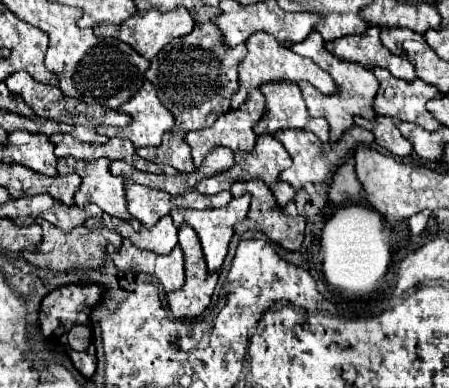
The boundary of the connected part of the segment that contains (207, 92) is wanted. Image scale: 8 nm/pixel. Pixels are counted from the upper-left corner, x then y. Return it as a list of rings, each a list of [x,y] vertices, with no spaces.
[[[194,20],[194,22],[196,22],[194,30],[190,34],[178,38],[176,42],[166,44],[160,50],[160,54],[150,60],[150,68],[146,70],[146,78],[154,84],[160,102],[174,114],[176,124],[168,132],[168,136],[162,138],[160,146],[156,146],[156,148],[148,146],[148,148],[138,148],[136,150],[138,156],[142,156],[144,160],[150,160],[150,162],[156,162],[156,164],[170,164],[178,172],[192,172],[196,168],[192,164],[190,150],[188,150],[188,144],[184,142],[184,136],[190,130],[200,130],[200,128],[212,126],[218,120],[220,114],[226,114],[230,110],[230,98],[238,90],[238,64],[246,56],[246,46],[244,44],[238,44],[234,48],[226,46],[224,38],[222,38],[222,32],[210,20]]]

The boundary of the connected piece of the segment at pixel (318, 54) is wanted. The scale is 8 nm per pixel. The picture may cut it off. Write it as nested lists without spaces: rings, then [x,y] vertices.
[[[310,32],[310,36],[306,40],[302,40],[302,44],[286,44],[286,48],[290,48],[296,54],[302,54],[306,58],[312,58],[320,68],[324,68],[336,80],[338,92],[336,94],[330,94],[330,96],[318,92],[312,84],[298,82],[298,86],[302,90],[302,96],[306,100],[308,112],[312,116],[324,116],[326,122],[330,124],[330,142],[336,142],[344,134],[344,130],[348,130],[354,124],[352,122],[354,116],[366,116],[370,122],[376,118],[376,114],[372,110],[372,102],[374,102],[376,92],[378,92],[378,80],[372,76],[372,70],[368,70],[364,66],[358,66],[354,62],[344,62],[344,60],[336,58],[334,54],[330,54],[324,48],[322,36],[318,36],[318,32]]]

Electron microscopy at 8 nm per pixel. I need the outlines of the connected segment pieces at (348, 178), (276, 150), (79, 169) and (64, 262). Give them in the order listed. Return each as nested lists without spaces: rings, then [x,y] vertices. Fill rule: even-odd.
[[[348,160],[332,176],[330,186],[328,186],[328,198],[334,204],[358,202],[360,200],[360,192],[362,192],[362,184],[358,182],[356,172],[354,172],[354,160]]]
[[[260,136],[260,138],[256,140],[254,150],[250,150],[250,152],[234,152],[234,158],[236,158],[236,160],[234,160],[234,168],[230,168],[230,170],[226,170],[226,172],[220,172],[218,176],[210,176],[210,178],[206,178],[206,180],[200,180],[194,190],[200,192],[200,194],[216,194],[216,192],[228,190],[228,188],[232,186],[232,182],[236,182],[236,180],[260,178],[260,180],[266,182],[266,186],[272,190],[272,194],[276,196],[276,200],[278,200],[282,206],[286,206],[286,204],[294,198],[294,188],[290,188],[290,184],[278,180],[280,172],[282,172],[284,168],[288,168],[288,166],[292,164],[292,160],[290,160],[290,154],[284,150],[284,146],[282,146],[274,136]]]
[[[72,156],[68,158],[58,158],[56,170],[58,174],[62,172],[76,172],[82,178],[82,184],[78,192],[74,194],[74,204],[76,206],[86,206],[90,202],[98,204],[106,214],[122,218],[138,230],[142,224],[130,216],[126,210],[126,192],[124,192],[124,180],[120,176],[112,176],[108,170],[110,160],[108,158],[98,158],[98,160],[76,160]]]
[[[46,220],[40,222],[40,226],[44,228],[44,238],[42,238],[42,246],[38,246],[36,252],[26,254],[26,258],[32,264],[38,264],[42,268],[50,268],[56,272],[68,272],[68,270],[98,270],[104,260],[106,260],[106,246],[114,244],[116,248],[120,248],[122,244],[122,236],[118,236],[118,232],[112,232],[108,228],[98,228],[98,230],[88,230],[86,226],[78,226],[70,232],[62,232],[60,228],[48,224]]]

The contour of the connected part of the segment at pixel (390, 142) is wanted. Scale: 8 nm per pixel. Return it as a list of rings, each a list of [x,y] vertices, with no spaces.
[[[378,116],[372,124],[372,134],[376,136],[376,144],[392,152],[394,156],[406,158],[412,152],[412,144],[404,140],[404,136],[398,132],[396,124],[392,118]]]

